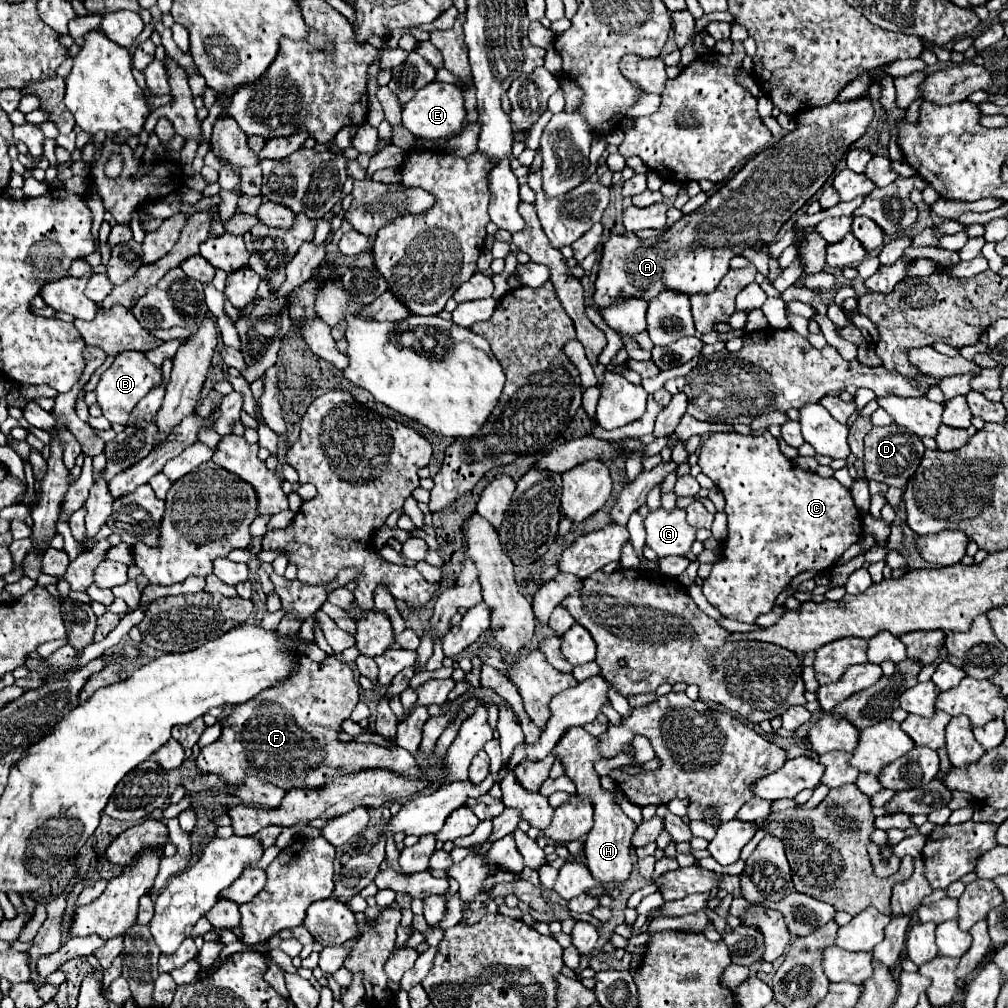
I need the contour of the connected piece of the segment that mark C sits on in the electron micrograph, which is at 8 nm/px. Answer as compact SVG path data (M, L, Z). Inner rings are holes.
M711 433L699 453L701 471L721 489L725 497L725 513L729 533L721 543L721 559L713 565L711 575L703 581L707 601L727 619L753 623L759 615L773 609L777 595L803 571L825 571L833 567L841 555L861 539L861 513L853 497L835 477L823 479L817 473L799 469L789 461L771 433L757 437L739 433Z

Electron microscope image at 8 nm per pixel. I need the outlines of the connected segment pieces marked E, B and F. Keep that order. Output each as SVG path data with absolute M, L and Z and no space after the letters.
M427 83L417 91L417 95L403 105L403 125L419 139L441 139L449 137L453 131L461 129L467 111L463 105L463 89L449 83Z
M123 351L121 355L115 357L113 365L101 375L101 381L95 389L97 393L97 403L103 409L103 417L107 417L111 423L121 423L127 425L129 413L133 407L157 385L163 383L163 373L157 365L153 365L145 353L141 351Z
M301 655L299 673L293 675L289 683L265 689L261 691L261 695L255 695L253 699L249 699L249 703L237 705L221 715L221 727L223 727L221 737L215 743L203 747L195 763L201 773L219 775L221 779L227 781L229 787L239 787L245 775L257 775L285 791L295 787L317 789L317 787L323 787L333 775L357 773L369 767L385 767L397 773L401 771L401 775L417 775L419 769L417 769L415 757L401 747L395 747L393 751L389 751L387 747L379 747L375 743L339 741L341 723L349 719L357 701L359 701L359 685L355 681L353 669L345 661L333 655L333 657L327 657L323 663L315 663L309 657Z

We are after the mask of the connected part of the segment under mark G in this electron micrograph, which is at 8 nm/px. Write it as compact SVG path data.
M663 507L649 511L645 517L645 545L659 557L685 555L695 541L695 527L685 521L683 509L665 511Z

